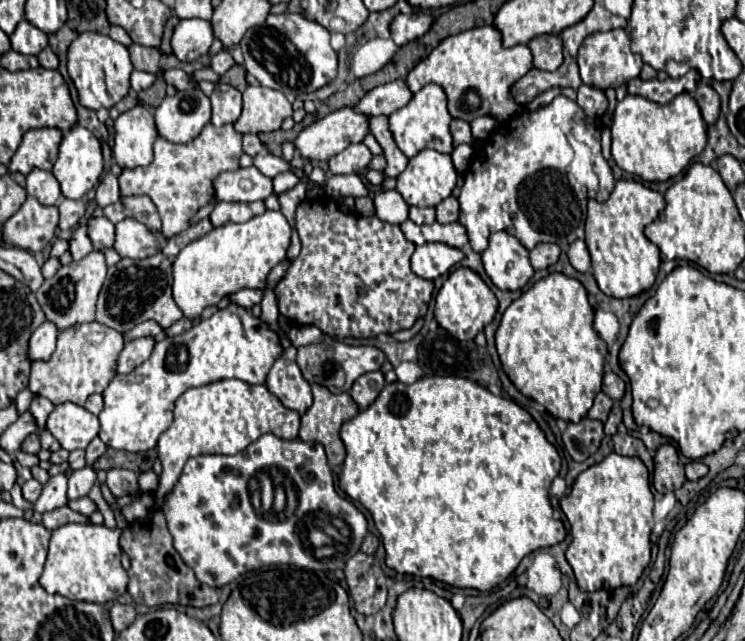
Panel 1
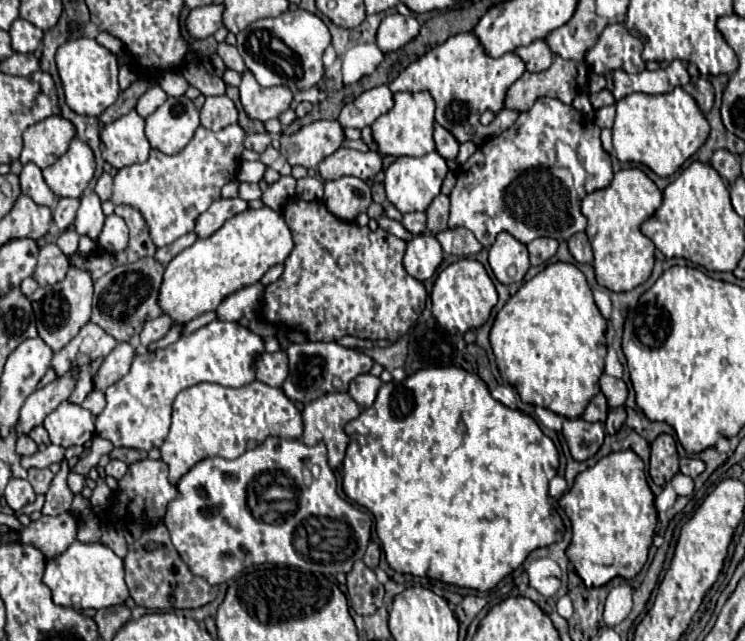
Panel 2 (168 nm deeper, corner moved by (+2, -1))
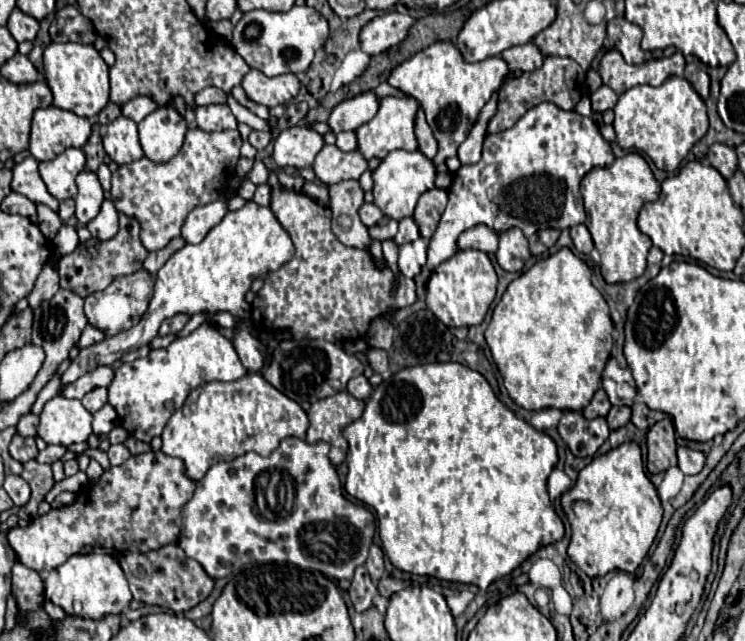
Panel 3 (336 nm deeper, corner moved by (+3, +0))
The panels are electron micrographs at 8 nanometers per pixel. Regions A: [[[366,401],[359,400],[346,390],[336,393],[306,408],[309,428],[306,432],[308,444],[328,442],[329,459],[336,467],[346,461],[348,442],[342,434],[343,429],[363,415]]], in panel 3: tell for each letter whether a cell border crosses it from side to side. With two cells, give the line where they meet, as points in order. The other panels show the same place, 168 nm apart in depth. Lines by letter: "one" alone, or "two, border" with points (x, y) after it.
A: one

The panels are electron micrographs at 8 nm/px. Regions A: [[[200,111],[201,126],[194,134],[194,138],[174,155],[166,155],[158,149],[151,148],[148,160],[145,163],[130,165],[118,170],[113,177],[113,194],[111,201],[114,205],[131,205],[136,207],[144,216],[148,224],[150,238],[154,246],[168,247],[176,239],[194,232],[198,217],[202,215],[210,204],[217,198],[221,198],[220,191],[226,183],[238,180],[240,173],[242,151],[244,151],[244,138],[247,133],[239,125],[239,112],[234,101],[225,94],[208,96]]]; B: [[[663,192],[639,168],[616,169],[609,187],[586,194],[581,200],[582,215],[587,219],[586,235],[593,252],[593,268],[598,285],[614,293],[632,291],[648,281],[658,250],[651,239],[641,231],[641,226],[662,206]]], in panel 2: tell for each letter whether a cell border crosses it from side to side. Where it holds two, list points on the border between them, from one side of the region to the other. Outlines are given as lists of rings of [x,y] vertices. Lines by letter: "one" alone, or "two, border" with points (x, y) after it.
A: two, border (238, 124), (227, 124), (218, 130), (211, 130), (201, 126)
B: one

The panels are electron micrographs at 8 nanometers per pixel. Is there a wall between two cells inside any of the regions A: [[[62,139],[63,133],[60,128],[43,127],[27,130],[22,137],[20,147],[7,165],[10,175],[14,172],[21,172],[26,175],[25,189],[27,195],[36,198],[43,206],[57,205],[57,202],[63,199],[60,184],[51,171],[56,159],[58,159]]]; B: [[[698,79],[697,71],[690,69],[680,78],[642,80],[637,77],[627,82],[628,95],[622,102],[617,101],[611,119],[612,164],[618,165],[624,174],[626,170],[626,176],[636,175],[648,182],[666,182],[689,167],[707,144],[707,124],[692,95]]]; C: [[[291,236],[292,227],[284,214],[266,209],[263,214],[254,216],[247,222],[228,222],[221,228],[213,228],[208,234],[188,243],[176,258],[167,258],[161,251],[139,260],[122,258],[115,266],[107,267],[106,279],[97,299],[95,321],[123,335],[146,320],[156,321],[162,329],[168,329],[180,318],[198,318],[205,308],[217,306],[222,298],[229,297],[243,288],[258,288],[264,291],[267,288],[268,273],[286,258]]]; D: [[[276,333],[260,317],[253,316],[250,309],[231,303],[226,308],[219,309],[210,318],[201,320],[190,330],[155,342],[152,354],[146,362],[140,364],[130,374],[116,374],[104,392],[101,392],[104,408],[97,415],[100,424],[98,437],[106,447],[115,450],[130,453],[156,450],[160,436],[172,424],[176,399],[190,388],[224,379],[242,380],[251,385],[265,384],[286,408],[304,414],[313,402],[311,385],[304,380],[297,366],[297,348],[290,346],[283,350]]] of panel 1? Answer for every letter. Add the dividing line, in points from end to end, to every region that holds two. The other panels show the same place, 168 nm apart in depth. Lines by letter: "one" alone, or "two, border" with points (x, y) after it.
A: two, border (50, 171), (34, 167), (27, 175)
B: two, border (628, 94), (643, 95), (659, 103), (666, 103), (682, 91), (687, 91), (691, 94)
C: two, border (172, 259), (171, 295), (184, 316)
D: two, border (283, 350), (268, 370), (265, 383)

